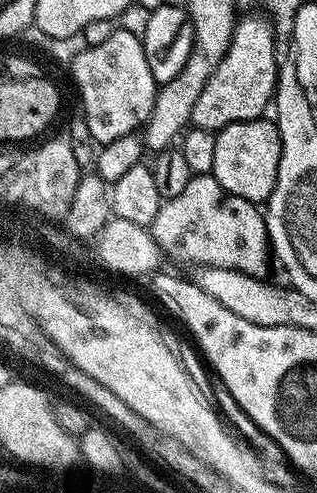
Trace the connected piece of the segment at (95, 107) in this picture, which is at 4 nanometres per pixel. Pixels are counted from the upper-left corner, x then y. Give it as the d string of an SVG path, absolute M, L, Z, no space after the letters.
M114 29L112 35L101 44L86 45L79 55L70 59L69 74L83 102L89 135L92 139L96 138L99 144L121 140L121 136L136 133L153 112L157 83L153 80L153 72L149 72L149 60L145 60L142 37L133 32Z

